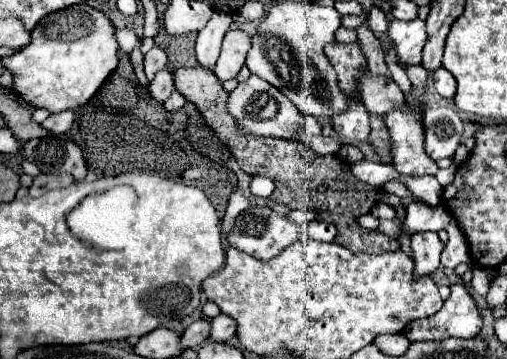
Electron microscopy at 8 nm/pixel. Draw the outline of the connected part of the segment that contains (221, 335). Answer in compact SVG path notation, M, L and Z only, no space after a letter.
M219 314L217 318L213 318L213 324L211 324L211 340L215 342L227 342L235 336L237 332L237 322L227 316L227 314Z

